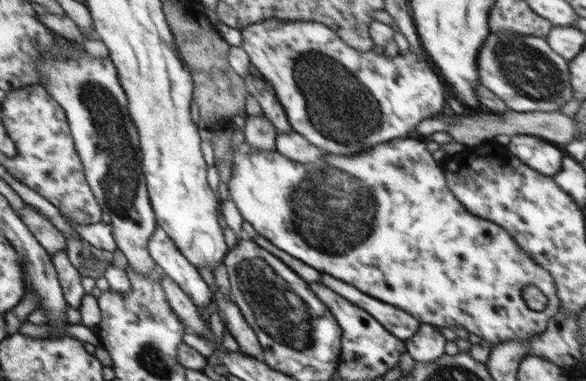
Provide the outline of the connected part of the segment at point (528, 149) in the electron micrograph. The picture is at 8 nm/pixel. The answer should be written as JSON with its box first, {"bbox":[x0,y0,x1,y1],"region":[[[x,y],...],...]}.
{"bbox":[507,135,564,176],"region":[[[530,135],[512,136],[507,149],[529,167],[546,176],[555,175],[562,168],[564,156],[558,145]]]}

